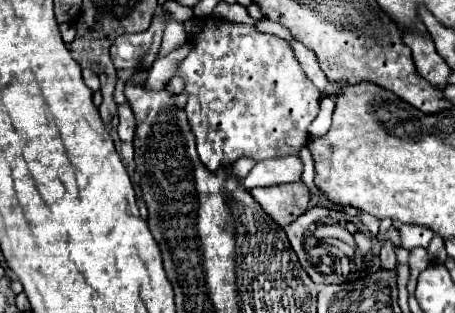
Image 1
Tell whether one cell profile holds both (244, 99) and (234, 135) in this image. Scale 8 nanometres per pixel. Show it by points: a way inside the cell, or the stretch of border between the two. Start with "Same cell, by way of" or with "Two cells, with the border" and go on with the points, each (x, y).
Same cell, by way of (227, 126)

